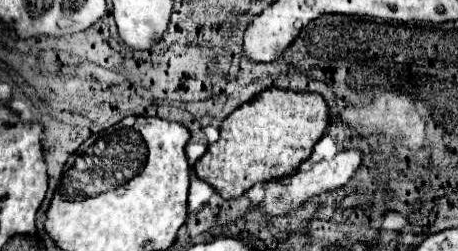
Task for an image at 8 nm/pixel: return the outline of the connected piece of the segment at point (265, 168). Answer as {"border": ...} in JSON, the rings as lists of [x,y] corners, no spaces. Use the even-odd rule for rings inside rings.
{"border":[[[265,89],[223,121],[219,141],[207,147],[207,153],[195,163],[195,173],[211,183],[221,197],[239,197],[259,181],[295,173],[309,159],[315,143],[325,135],[327,125],[329,107],[319,93]]]}

